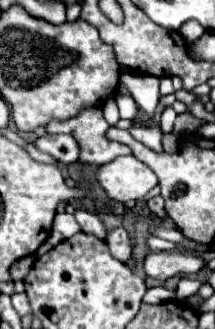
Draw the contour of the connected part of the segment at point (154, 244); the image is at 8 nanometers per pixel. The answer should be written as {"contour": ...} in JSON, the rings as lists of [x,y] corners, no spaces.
{"contour":[[[150,236],[147,240],[148,246],[152,251],[165,251],[176,248],[178,245],[172,242],[160,239],[155,236]]]}

